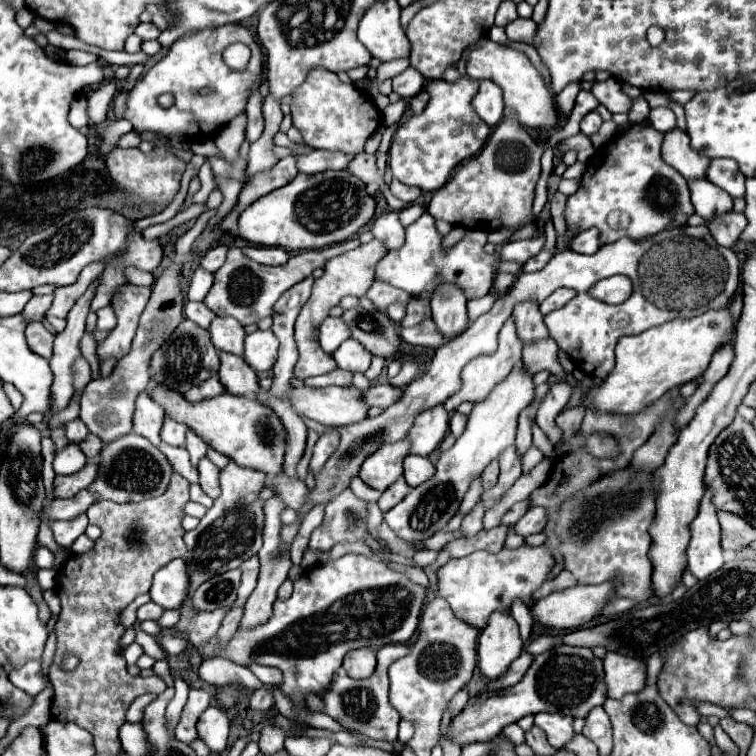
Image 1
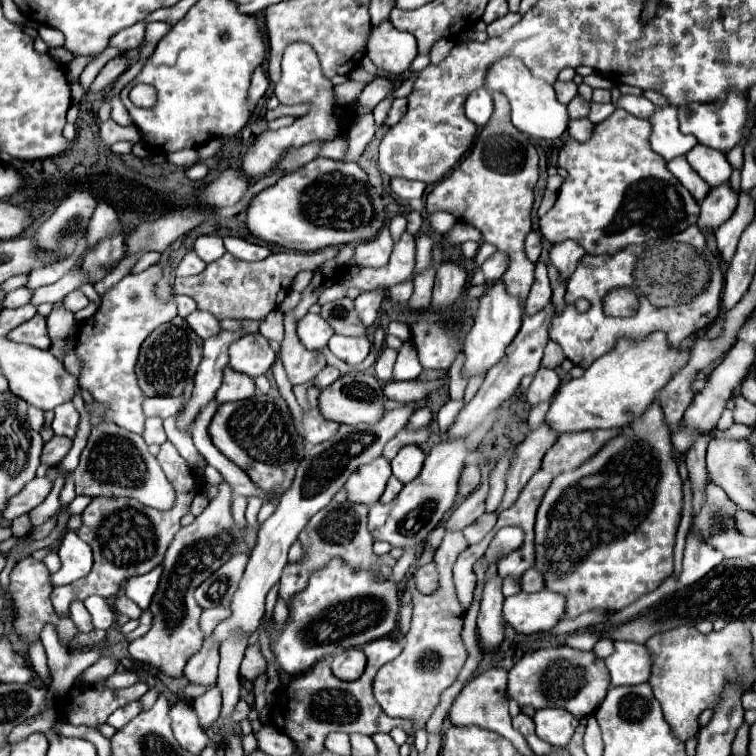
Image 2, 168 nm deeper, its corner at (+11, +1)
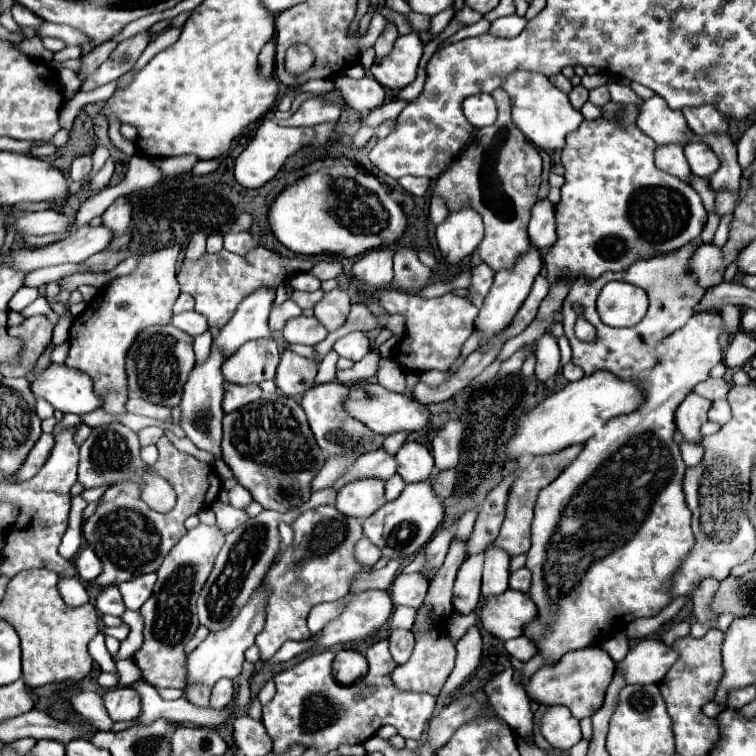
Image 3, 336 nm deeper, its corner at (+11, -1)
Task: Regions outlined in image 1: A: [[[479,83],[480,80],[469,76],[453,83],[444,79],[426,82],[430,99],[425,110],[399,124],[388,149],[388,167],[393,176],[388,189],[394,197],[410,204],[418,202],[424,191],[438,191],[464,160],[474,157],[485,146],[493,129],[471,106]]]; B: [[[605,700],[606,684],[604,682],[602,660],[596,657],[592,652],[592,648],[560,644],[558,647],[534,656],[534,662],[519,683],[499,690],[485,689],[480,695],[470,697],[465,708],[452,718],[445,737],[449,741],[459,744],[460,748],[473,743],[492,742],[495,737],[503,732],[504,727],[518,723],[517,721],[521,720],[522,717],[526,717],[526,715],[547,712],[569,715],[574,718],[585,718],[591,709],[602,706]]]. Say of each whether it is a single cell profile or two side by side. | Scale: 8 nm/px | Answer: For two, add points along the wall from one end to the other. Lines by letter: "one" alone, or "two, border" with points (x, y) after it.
A: two, border (393, 178), (405, 184), (417, 186), (422, 191)
B: one

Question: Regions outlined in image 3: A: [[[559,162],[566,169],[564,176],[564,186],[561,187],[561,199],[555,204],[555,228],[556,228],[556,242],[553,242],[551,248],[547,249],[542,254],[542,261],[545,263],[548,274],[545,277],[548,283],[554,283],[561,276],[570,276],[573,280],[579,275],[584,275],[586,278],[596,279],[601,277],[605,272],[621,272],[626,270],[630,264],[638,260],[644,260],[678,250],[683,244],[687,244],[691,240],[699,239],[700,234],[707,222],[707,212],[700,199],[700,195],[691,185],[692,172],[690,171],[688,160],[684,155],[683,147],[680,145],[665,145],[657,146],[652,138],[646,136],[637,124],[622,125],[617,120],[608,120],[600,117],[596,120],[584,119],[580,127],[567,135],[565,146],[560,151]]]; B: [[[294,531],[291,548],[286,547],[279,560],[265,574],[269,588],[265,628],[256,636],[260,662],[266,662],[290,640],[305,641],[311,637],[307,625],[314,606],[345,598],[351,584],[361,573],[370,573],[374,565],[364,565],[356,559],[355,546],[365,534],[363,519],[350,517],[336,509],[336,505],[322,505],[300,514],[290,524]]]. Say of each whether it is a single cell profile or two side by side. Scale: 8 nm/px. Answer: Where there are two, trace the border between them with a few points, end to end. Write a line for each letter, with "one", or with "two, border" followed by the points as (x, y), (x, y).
A: two, border (657, 146), (654, 151), (654, 164), (664, 172), (690, 184)
B: one

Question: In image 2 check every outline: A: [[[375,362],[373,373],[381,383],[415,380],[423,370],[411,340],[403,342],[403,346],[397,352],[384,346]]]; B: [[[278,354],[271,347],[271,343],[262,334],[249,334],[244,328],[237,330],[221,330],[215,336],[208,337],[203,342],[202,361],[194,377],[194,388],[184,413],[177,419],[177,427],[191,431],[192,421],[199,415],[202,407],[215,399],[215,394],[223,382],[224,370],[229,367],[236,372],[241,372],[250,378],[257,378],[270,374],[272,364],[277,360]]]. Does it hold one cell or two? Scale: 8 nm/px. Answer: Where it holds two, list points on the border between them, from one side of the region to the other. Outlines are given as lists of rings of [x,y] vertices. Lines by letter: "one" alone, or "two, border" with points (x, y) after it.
A: two, border (397, 352), (393, 365), (393, 378), (395, 380)
B: two, border (248, 334), (241, 336), (228, 348), (229, 366)

